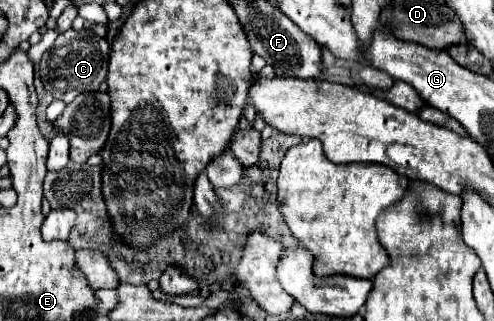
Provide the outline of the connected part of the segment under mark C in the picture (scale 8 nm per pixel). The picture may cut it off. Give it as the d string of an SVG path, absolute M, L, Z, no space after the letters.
M69 28L67 32L59 34L53 48L49 48L41 62L39 62L39 74L45 90L53 94L53 98L63 100L69 104L77 94L83 92L93 92L99 88L99 84L107 76L107 64L109 64L109 42L105 38L93 36L87 30L73 30Z

